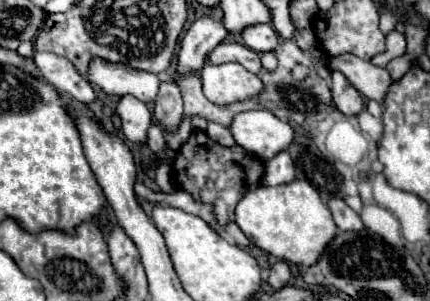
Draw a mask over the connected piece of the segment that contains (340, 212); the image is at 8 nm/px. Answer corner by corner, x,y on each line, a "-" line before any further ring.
331,198
331,200
329,200
329,208
331,208
331,212
333,212
333,220
335,220
335,224
337,224
339,230
351,230
351,232
363,230
361,218
359,218
343,200

